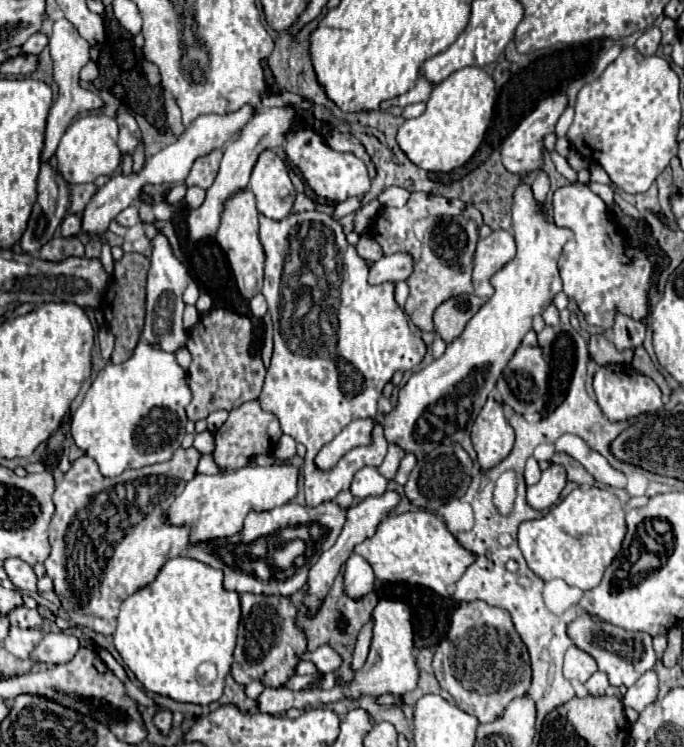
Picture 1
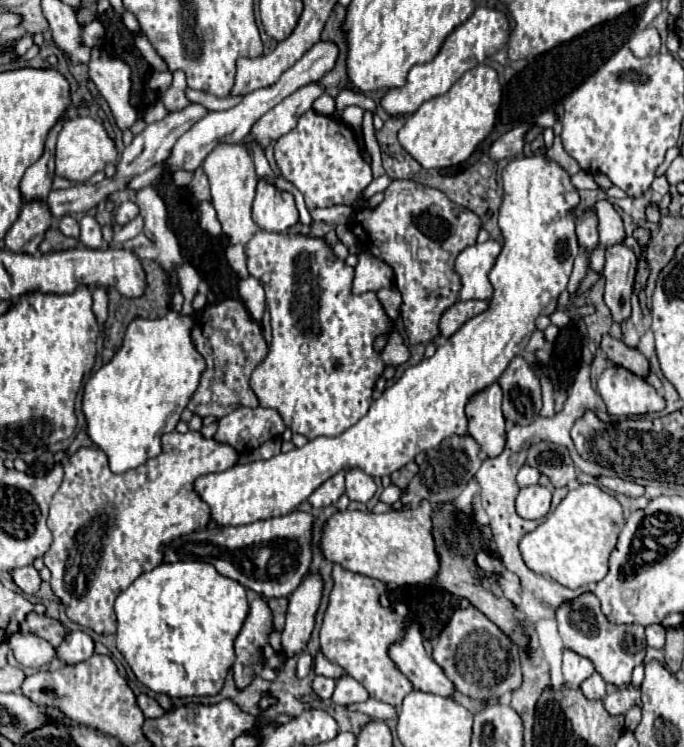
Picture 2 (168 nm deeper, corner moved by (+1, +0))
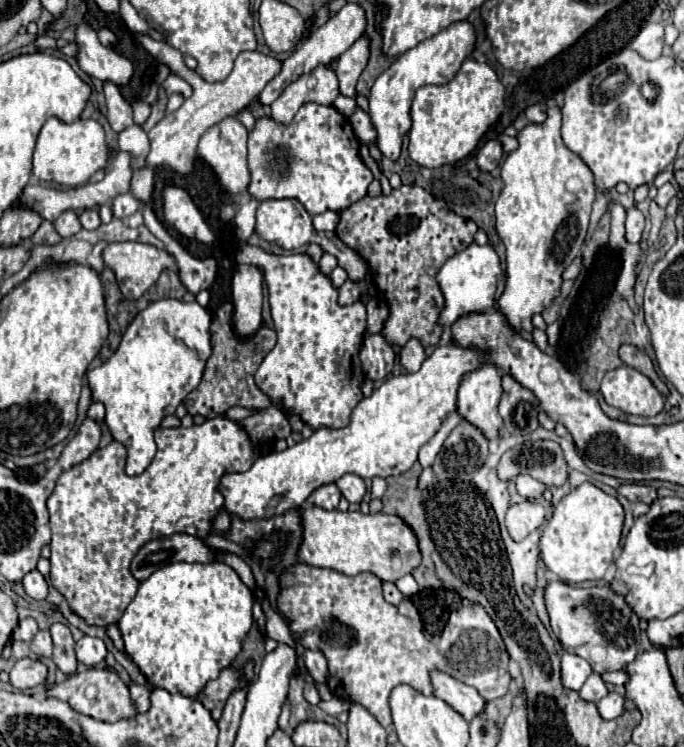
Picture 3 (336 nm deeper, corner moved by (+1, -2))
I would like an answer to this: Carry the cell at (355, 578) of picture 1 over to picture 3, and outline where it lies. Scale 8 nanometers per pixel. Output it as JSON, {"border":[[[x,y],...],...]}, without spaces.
{"border":[[[295,564],[281,580],[283,590],[279,594],[279,610],[291,620],[291,630],[297,632],[305,648],[319,648],[327,656],[327,684],[331,692],[369,708],[383,728],[393,724],[389,706],[393,688],[409,684],[417,692],[431,696],[429,670],[433,668],[477,688],[485,700],[501,698],[511,684],[507,672],[509,654],[497,626],[493,626],[493,620],[479,604],[461,606],[451,612],[437,642],[419,638],[407,640],[409,618],[401,616],[395,606],[383,600],[381,580],[377,580],[377,576],[347,576],[337,570]]]}

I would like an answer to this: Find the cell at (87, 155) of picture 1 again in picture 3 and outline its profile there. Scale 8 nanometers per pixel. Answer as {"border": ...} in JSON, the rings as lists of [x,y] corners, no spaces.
{"border":[[[49,118],[39,132],[35,154],[33,154],[33,174],[45,182],[57,182],[63,186],[85,184],[97,170],[107,164],[107,144],[103,126],[95,120],[75,120],[73,124],[63,124],[57,118]]]}

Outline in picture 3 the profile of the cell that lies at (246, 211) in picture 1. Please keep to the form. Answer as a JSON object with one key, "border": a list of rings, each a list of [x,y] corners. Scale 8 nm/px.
{"border":[[[227,116],[225,120],[215,124],[201,136],[199,150],[197,150],[197,158],[215,174],[223,192],[233,198],[237,194],[247,192],[247,186],[251,182],[251,172],[247,166],[247,136],[249,134],[247,134],[245,126],[235,116]]]}

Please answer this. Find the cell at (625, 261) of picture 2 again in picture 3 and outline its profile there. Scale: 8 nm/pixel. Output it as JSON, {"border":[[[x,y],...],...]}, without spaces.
{"border":[[[629,208],[629,212],[627,212],[627,224],[625,224],[625,238],[627,238],[627,242],[639,244],[643,226],[645,226],[643,214],[637,208]]]}

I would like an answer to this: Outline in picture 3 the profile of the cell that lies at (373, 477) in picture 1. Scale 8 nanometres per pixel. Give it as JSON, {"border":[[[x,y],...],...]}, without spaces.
{"border":[[[345,474],[345,476],[341,476],[335,484],[339,486],[341,494],[343,494],[349,502],[361,502],[363,496],[365,496],[365,492],[367,492],[367,486],[365,486],[363,478],[357,476],[357,474]]]}

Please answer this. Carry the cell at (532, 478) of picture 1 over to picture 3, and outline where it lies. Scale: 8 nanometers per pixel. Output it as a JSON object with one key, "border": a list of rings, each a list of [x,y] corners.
{"border":[[[521,474],[515,478],[515,484],[517,484],[517,492],[523,496],[523,498],[529,498],[529,500],[541,500],[543,492],[545,492],[545,484],[541,484],[539,480],[533,480],[529,474]]]}

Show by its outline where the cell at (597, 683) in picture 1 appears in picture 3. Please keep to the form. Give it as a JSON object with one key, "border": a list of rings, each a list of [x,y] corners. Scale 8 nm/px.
{"border":[[[591,674],[589,678],[587,678],[587,682],[583,684],[583,688],[579,690],[579,696],[583,698],[583,700],[589,700],[589,702],[599,702],[603,696],[607,696],[607,686],[605,686],[605,682],[603,682],[603,678],[599,676],[599,674]]]}

